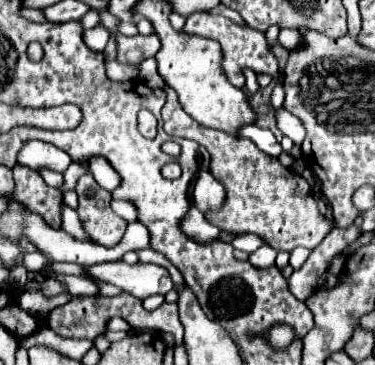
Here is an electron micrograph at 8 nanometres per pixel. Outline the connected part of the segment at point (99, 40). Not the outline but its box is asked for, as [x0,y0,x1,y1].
[83,25,109,51]

